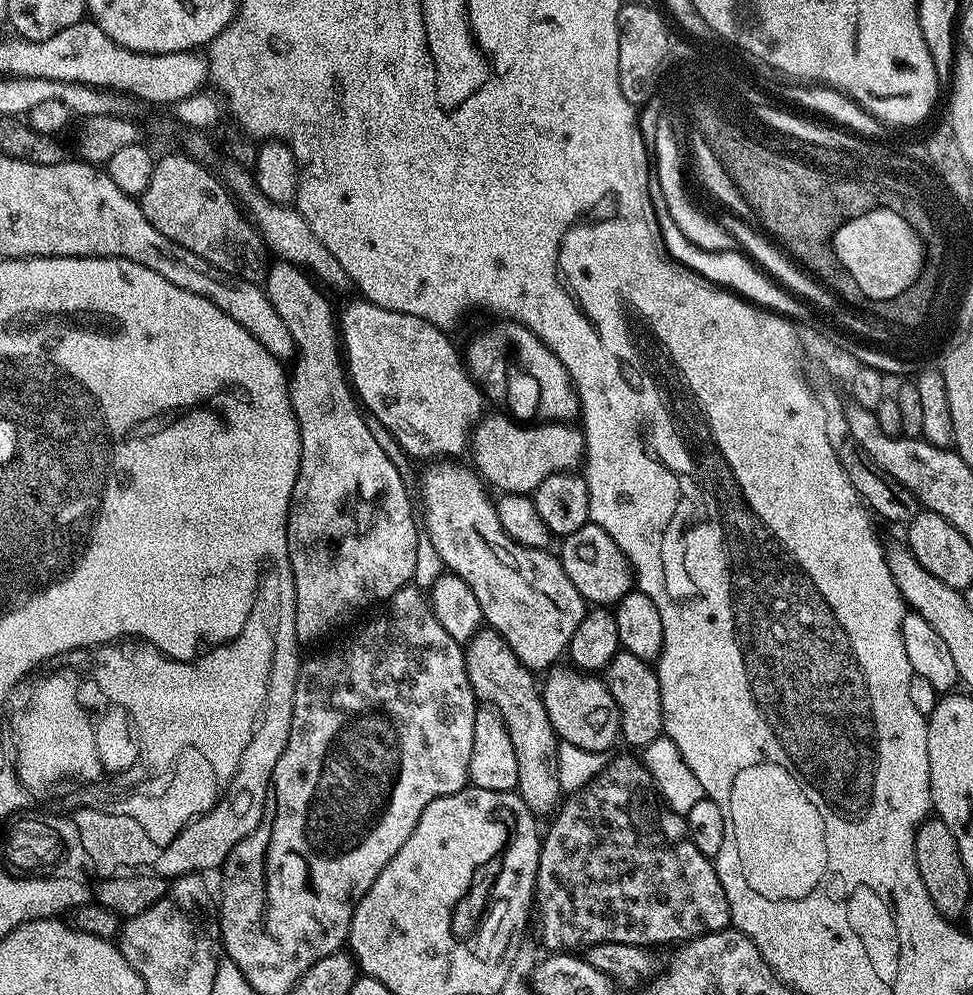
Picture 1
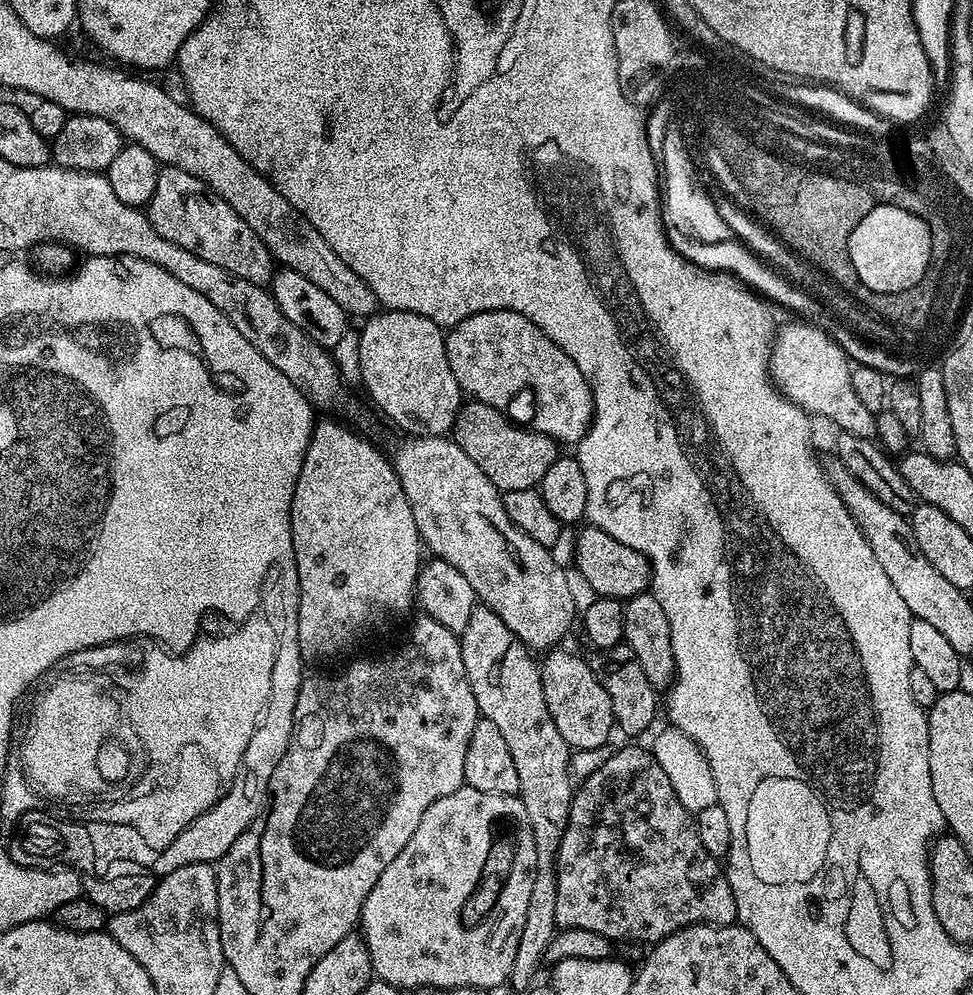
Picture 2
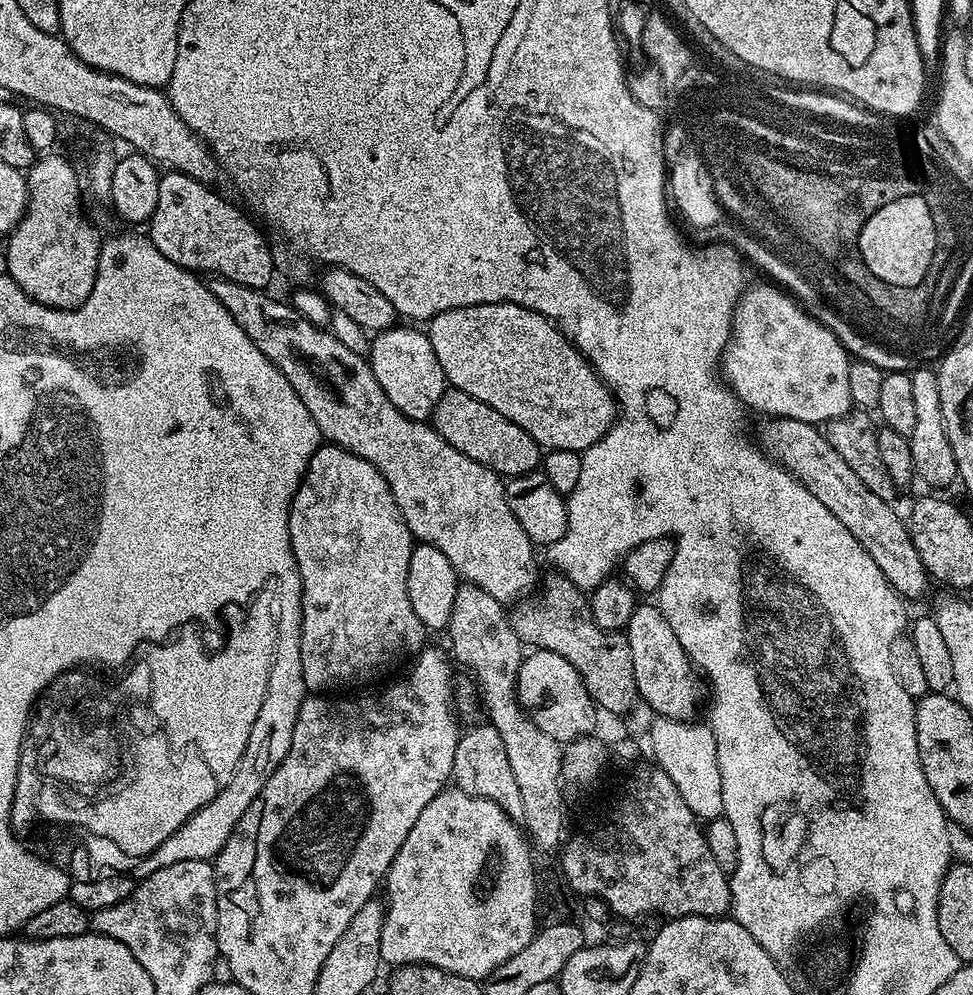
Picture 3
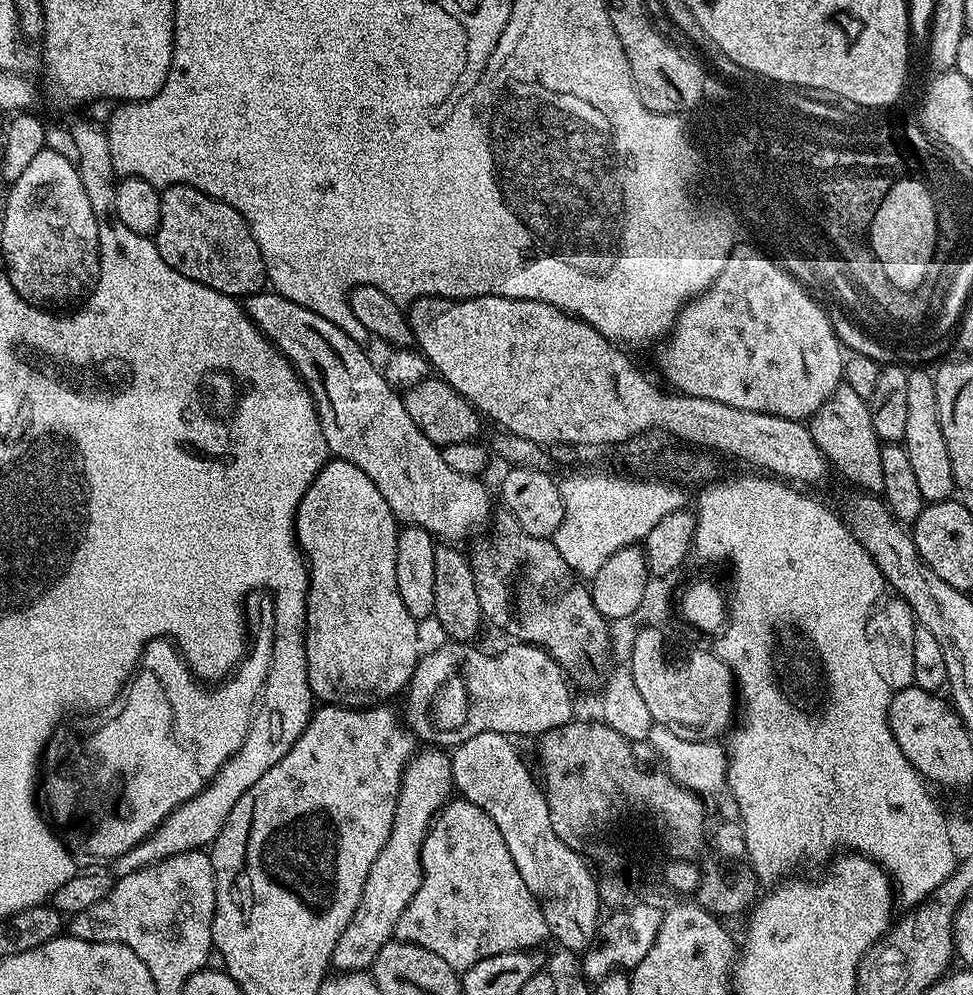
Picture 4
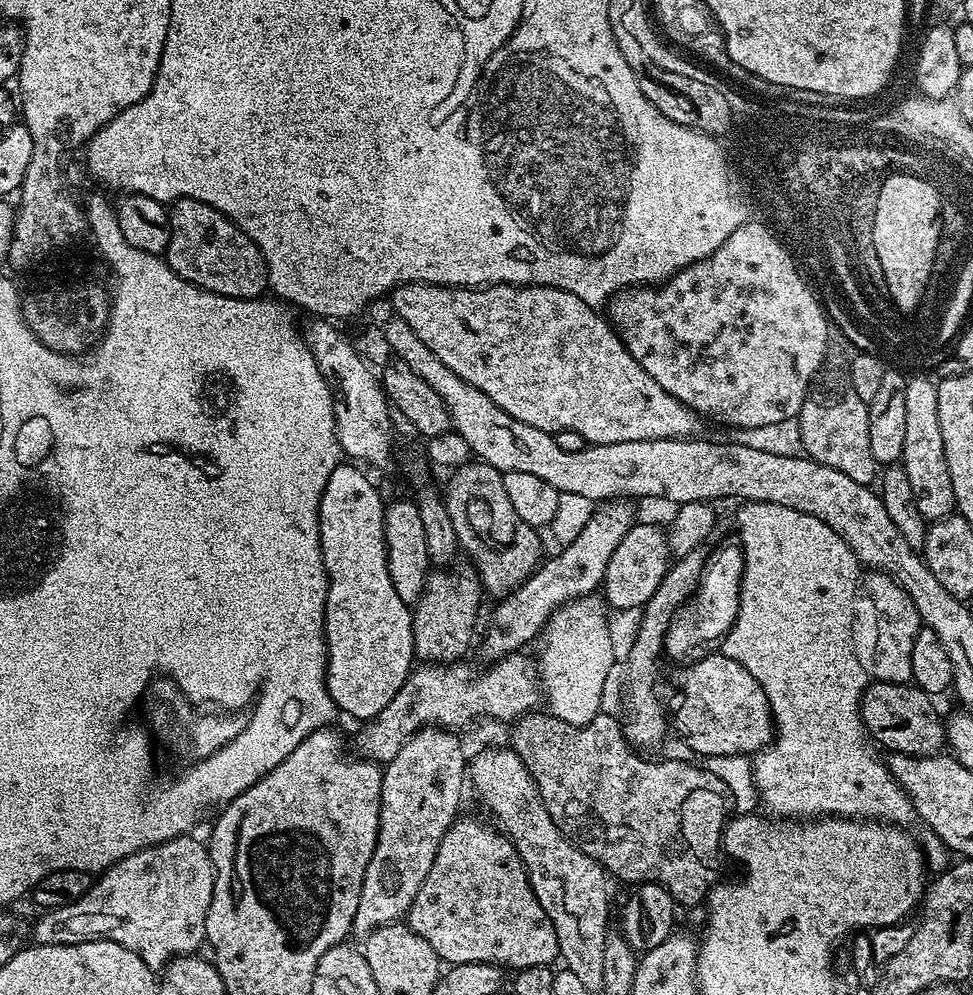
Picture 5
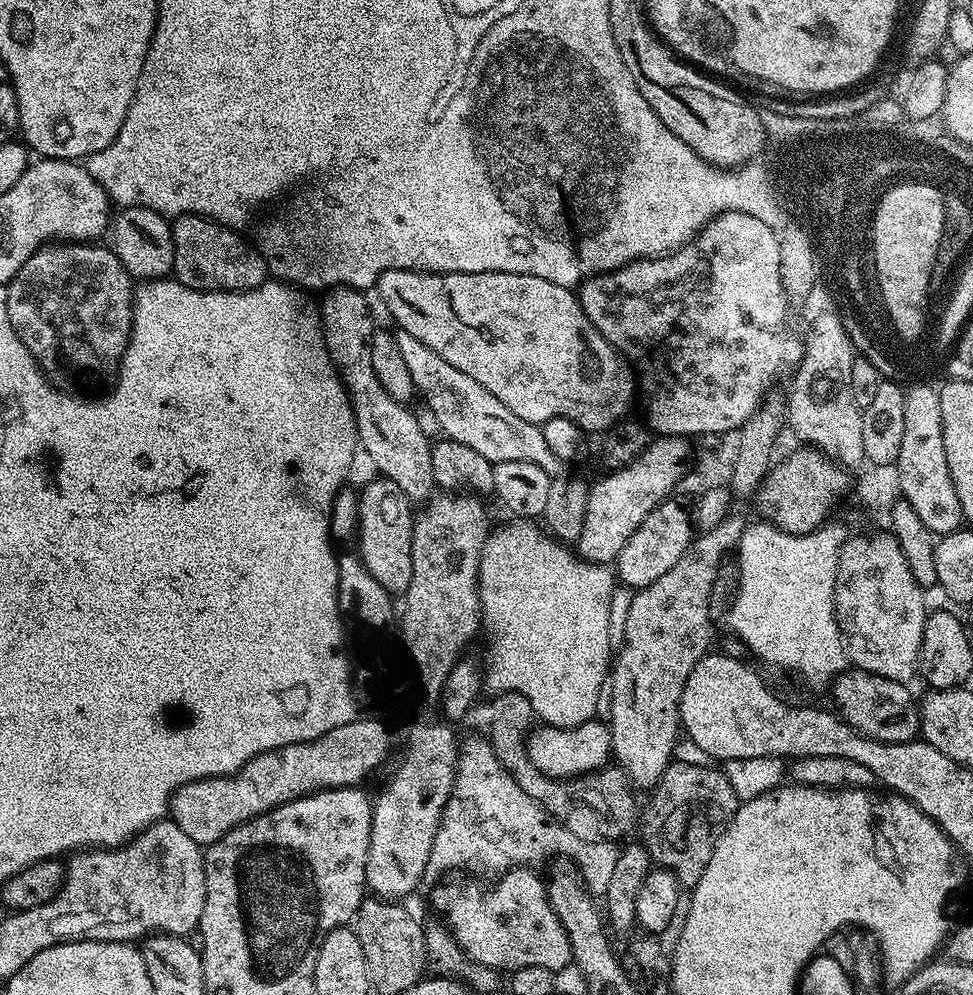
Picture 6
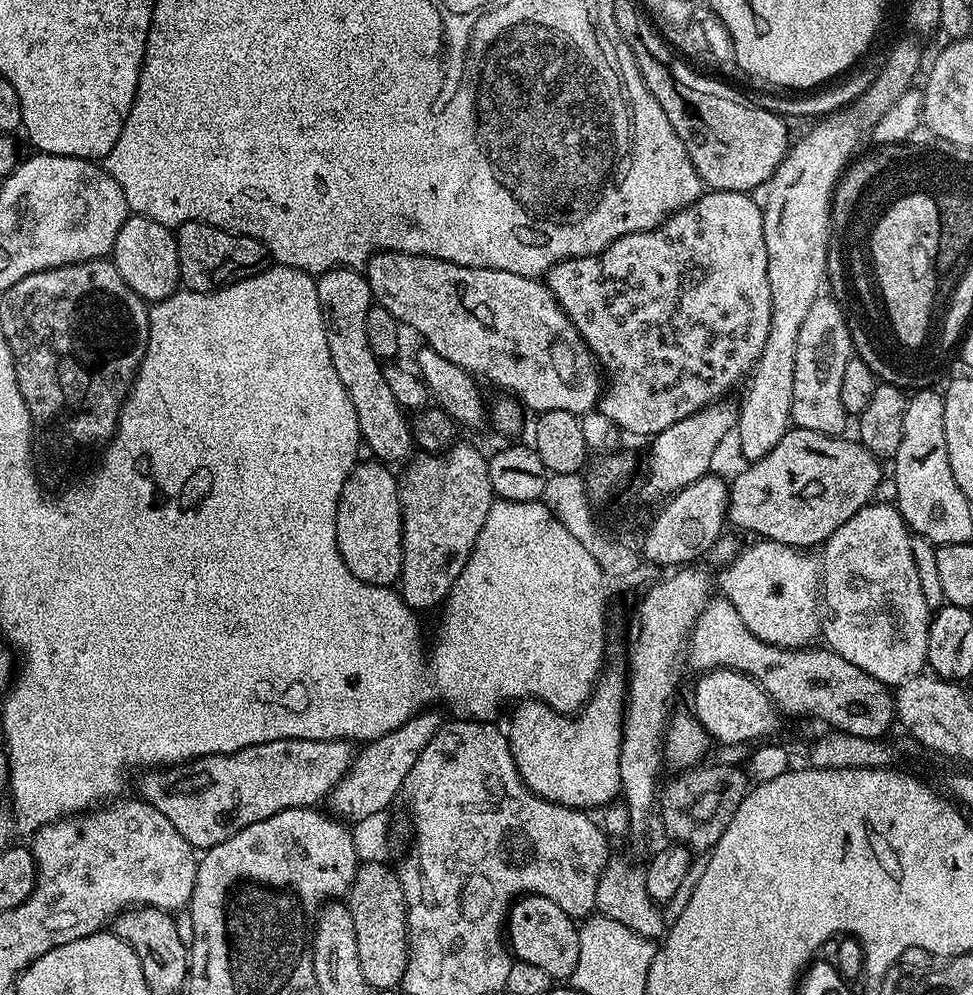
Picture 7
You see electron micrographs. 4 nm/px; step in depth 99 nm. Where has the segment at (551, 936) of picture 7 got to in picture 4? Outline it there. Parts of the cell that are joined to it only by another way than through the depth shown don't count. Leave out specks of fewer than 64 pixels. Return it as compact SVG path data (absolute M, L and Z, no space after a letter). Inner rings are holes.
M453 798L445 804L444 811L436 817L424 840L420 861L424 877L418 886L418 894L414 894L410 906L406 906L402 918L398 918L395 939L422 946L457 970L474 966L474 962L494 954L539 949L539 944L549 939L550 933L540 904L534 894L530 894L530 886L522 882L522 874L518 874L518 866L514 866L510 850L506 850L502 830L498 830L490 814L474 806L474 802Z

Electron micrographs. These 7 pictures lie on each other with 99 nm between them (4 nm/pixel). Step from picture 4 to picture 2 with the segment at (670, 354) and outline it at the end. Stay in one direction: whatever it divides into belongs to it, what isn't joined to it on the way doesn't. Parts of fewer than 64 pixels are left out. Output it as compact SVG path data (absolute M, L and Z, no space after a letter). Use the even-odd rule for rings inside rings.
M796 323L800 324L784 324L781 328L779 325L778 331L775 333L772 353L768 359L768 374L772 378L772 383L779 388L785 398L794 402L804 413L812 415L813 412L816 416L825 416L830 423L840 427L841 433L867 440L873 439L876 436L876 417L870 410L866 410L866 406L862 406L858 394L854 394L854 386L850 382L852 368L844 349L815 324Z

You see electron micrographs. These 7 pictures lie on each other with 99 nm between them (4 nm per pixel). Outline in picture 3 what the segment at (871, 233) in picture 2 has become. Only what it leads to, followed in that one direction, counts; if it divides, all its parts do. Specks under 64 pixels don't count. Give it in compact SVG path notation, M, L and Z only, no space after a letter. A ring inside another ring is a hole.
M903 200L875 216L864 231L864 257L879 276L896 284L915 284L924 274L930 258L926 209L920 200Z

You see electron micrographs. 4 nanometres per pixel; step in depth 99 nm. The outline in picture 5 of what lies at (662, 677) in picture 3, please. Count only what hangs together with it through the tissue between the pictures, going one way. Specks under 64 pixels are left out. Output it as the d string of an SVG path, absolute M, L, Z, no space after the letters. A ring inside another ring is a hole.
M723 654L704 656L684 672L676 684L676 693L667 697L666 712L675 735L684 739L697 757L748 756L760 752L772 742L774 725L758 678L734 658Z

